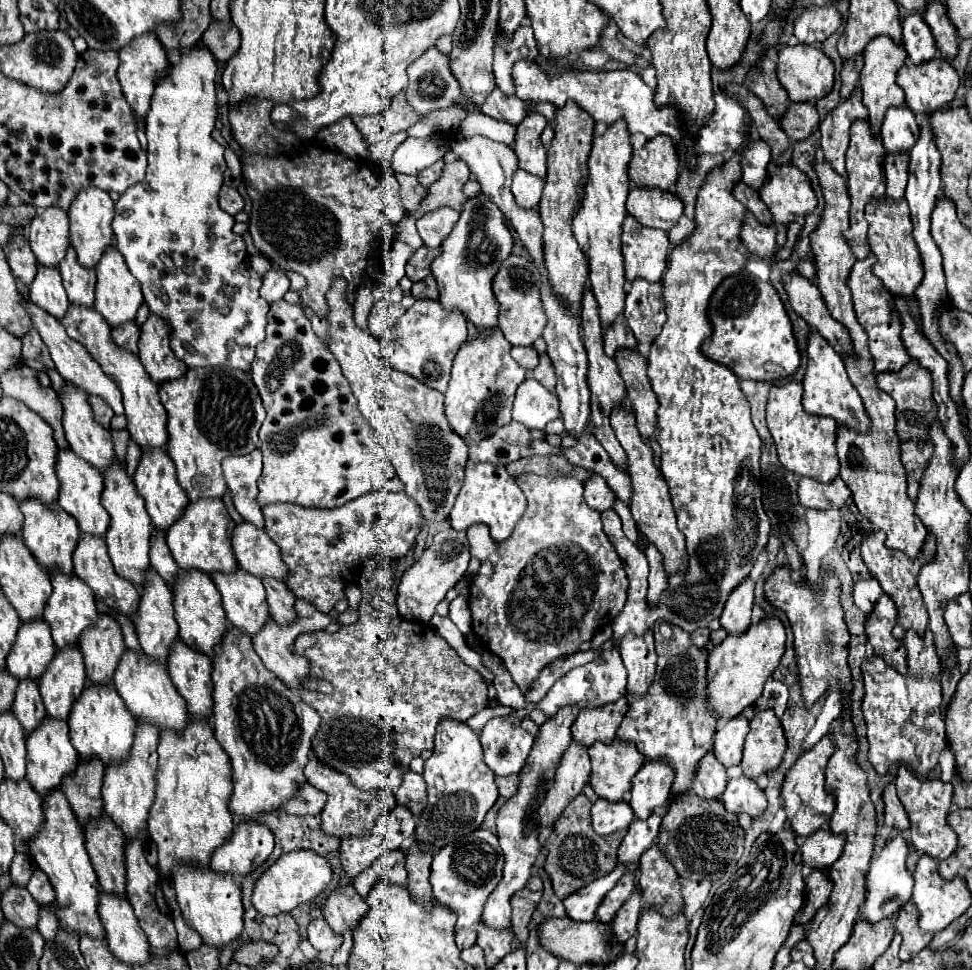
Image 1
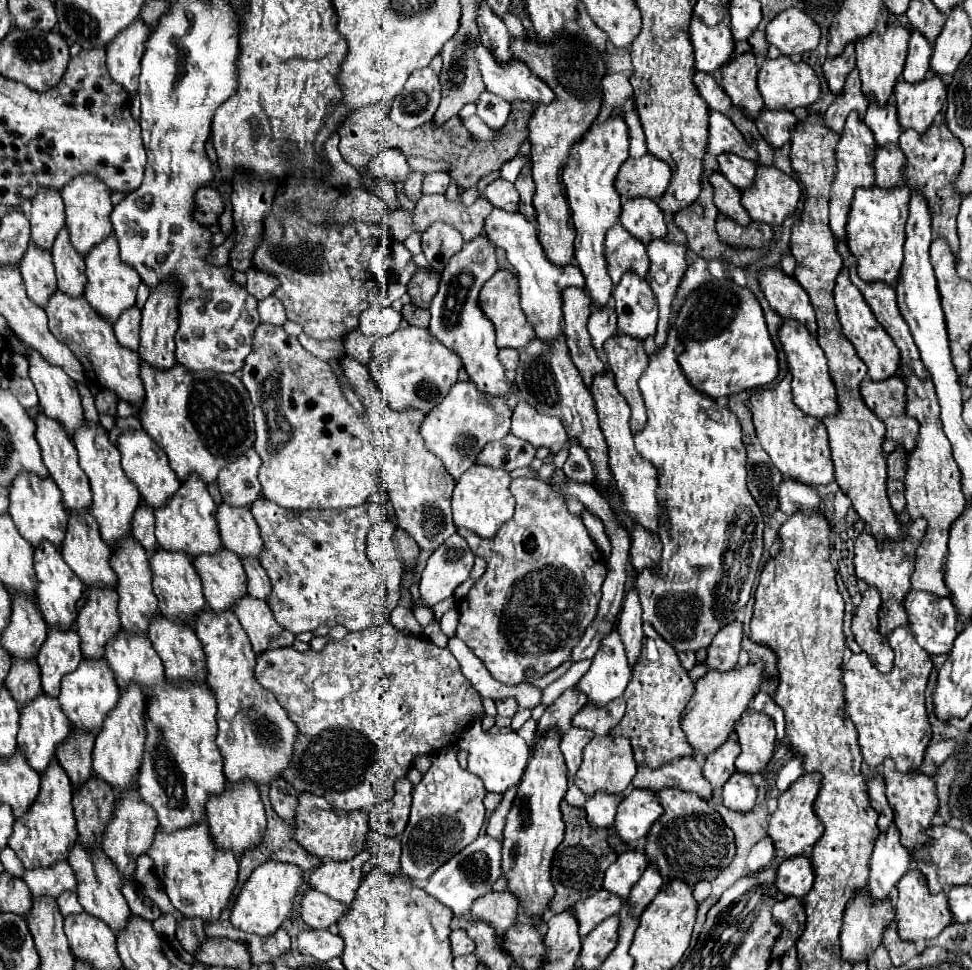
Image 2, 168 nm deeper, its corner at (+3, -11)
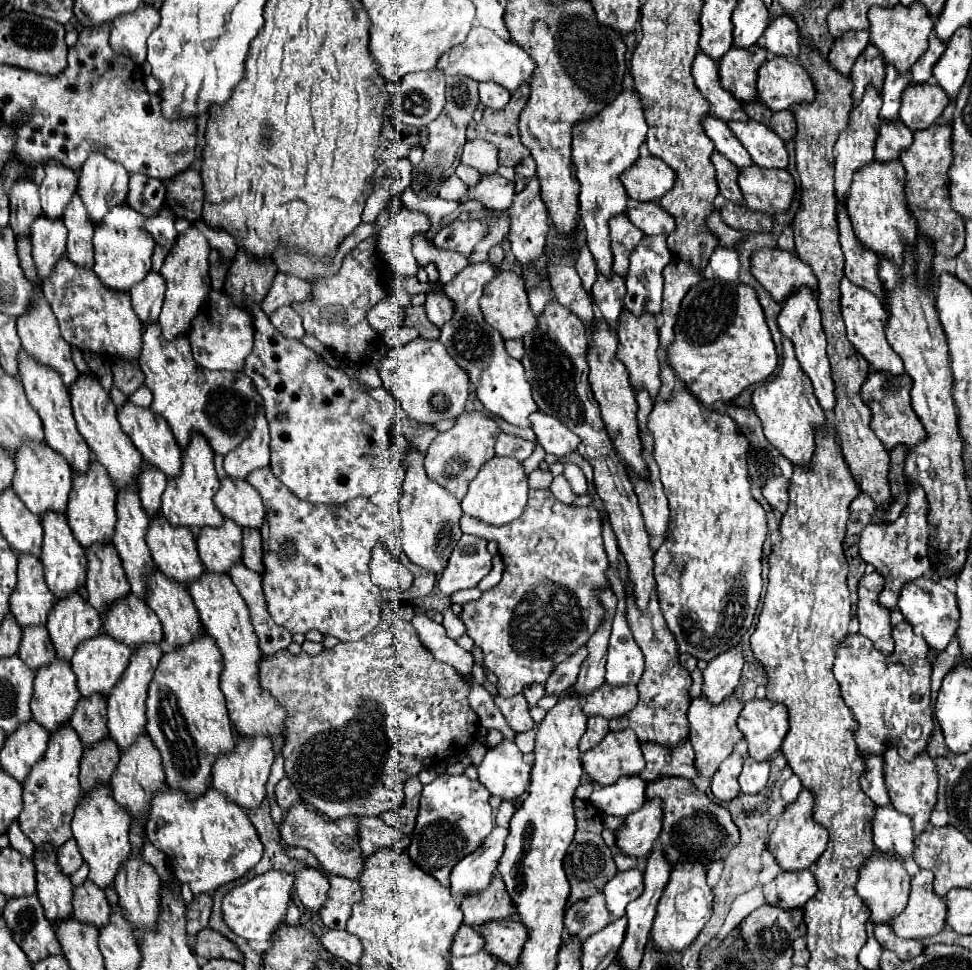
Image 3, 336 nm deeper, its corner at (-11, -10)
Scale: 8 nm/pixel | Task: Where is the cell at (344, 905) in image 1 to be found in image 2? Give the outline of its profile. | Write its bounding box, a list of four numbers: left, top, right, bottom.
[300,888,348,928]

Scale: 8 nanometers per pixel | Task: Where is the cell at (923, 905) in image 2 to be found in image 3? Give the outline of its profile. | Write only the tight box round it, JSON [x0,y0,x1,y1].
[892,871,944,939]

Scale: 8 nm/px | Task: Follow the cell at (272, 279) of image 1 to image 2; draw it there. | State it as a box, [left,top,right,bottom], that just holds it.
[258,296,286,326]

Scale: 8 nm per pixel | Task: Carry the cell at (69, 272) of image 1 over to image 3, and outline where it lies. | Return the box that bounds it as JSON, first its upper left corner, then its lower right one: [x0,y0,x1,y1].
[62,197,94,267]

